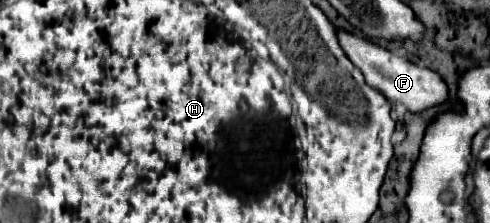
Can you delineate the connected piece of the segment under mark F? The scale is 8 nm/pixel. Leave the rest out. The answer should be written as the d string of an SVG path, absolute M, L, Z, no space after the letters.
M338 32L338 38L340 38L340 46L344 48L344 52L352 60L352 64L364 74L368 86L382 92L390 104L402 104L402 106L406 106L408 112L420 114L428 108L442 106L448 102L448 98L450 98L448 86L434 70L420 68L414 62L410 62L402 56L396 56L384 48L378 48L376 44L364 40L364 38L350 36L346 32Z

